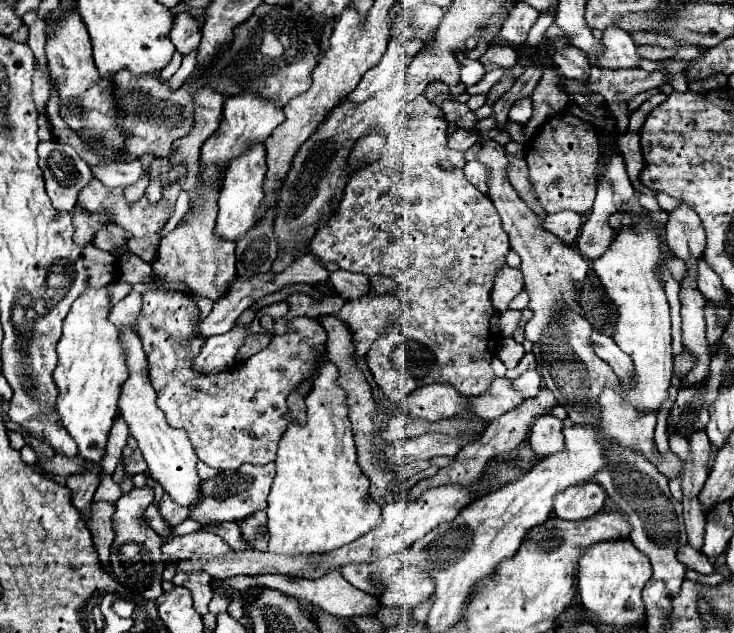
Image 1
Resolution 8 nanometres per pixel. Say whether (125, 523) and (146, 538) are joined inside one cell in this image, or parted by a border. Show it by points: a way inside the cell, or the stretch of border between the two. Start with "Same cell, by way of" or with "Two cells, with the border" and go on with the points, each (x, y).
Same cell, by way of (134, 533)

